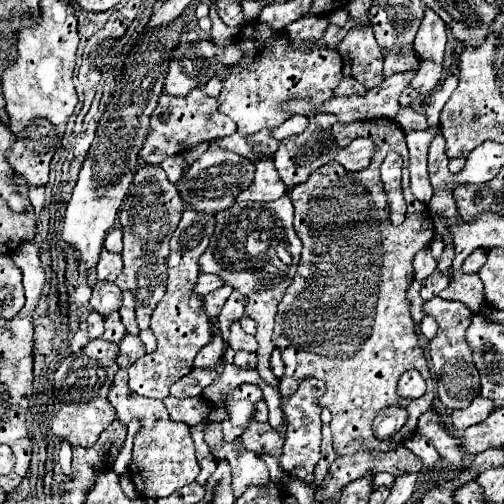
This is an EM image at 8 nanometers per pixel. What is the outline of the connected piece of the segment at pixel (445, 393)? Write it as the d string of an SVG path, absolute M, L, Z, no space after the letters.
M431 298L423 306L423 310L425 310L425 314L431 314L439 324L437 336L433 340L429 340L429 356L431 356L433 372L437 378L437 396L439 396L441 404L449 410L467 408L471 404L471 400L475 400L481 392L479 372L473 364L471 348L465 342L465 330L471 324L471 320L469 320L471 310L467 310L467 306L461 302L447 302L441 298Z

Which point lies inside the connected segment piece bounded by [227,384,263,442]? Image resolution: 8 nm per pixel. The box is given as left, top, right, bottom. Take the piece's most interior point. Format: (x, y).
(239, 402)

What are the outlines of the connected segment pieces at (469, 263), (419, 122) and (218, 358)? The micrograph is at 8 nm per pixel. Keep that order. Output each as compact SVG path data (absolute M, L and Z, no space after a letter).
M483 250L479 252L473 252L473 256L469 256L463 263L463 272L467 274L477 273L477 270L485 264L487 260L487 254Z
M401 108L401 112L395 116L395 122L407 133L413 130L427 130L425 114L415 112L413 108Z
M217 334L207 346L201 348L201 352L195 356L195 368L217 370L217 368L223 364L223 352L225 352L225 340Z

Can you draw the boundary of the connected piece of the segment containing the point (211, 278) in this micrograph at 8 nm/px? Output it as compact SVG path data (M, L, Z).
M199 274L199 280L197 280L197 286L195 286L195 294L199 296L205 296L217 288L223 286L223 278L221 276L215 276L215 274Z

